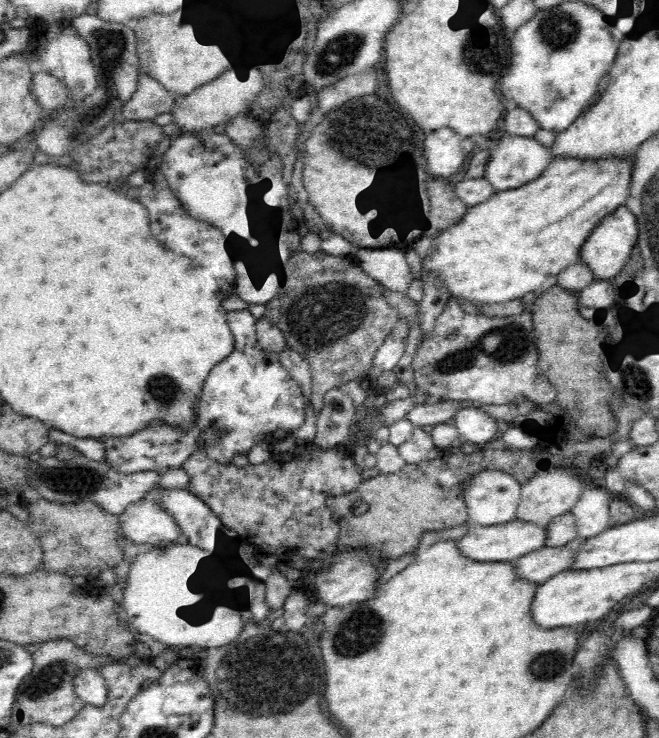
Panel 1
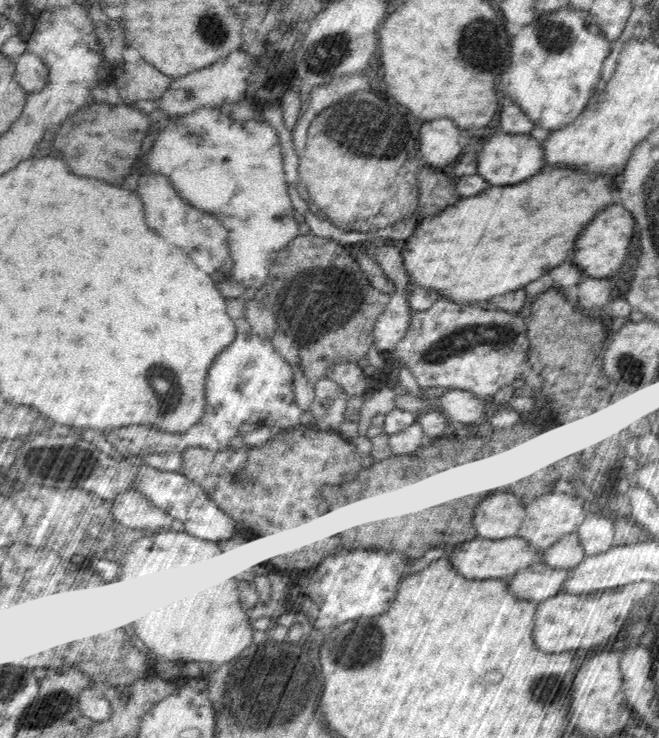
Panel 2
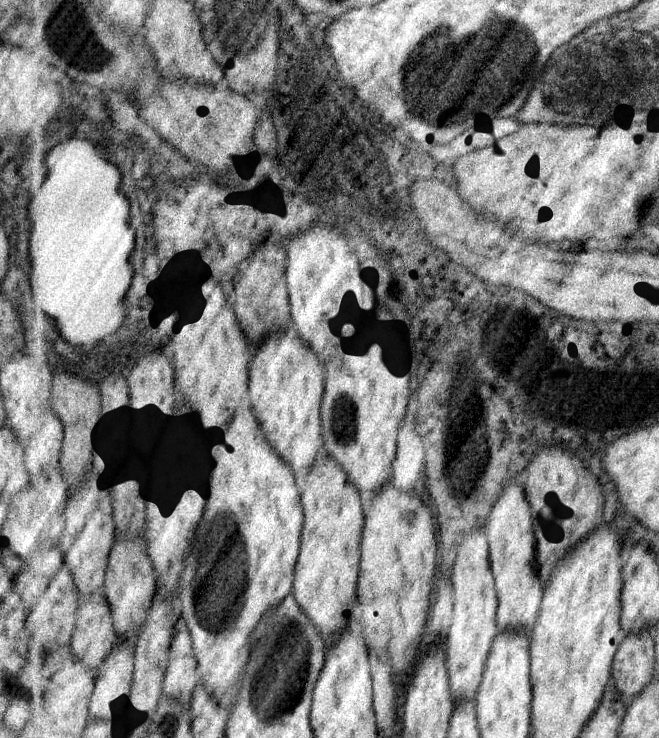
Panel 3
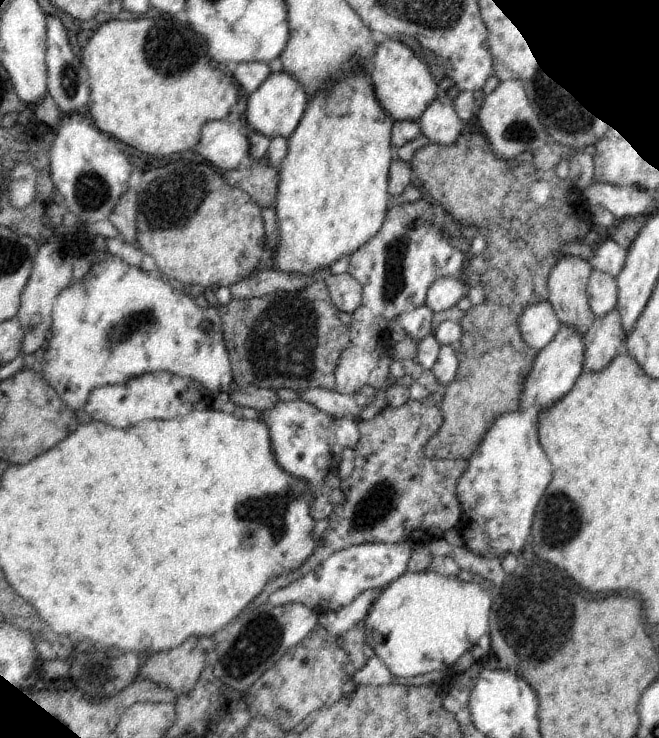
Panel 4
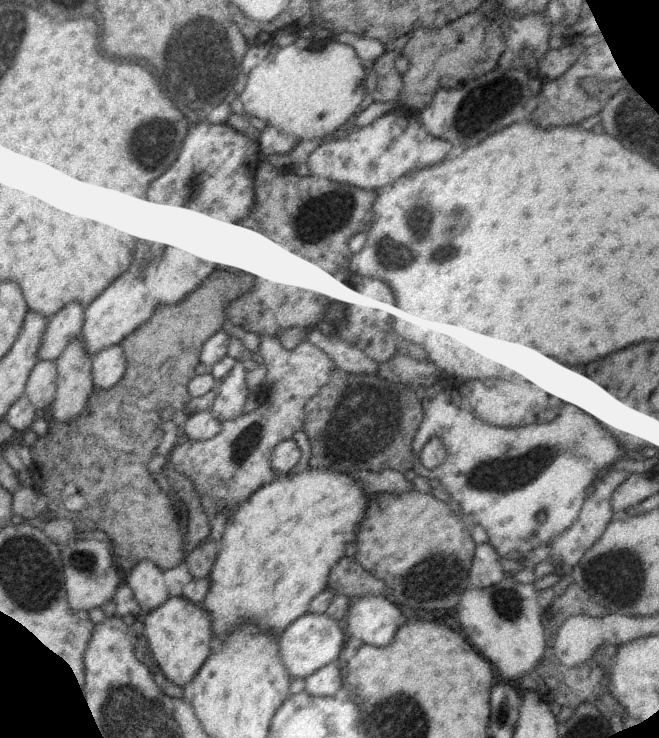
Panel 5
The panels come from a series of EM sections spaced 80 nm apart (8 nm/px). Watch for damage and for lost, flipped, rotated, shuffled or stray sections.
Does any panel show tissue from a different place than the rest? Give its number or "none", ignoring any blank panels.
3

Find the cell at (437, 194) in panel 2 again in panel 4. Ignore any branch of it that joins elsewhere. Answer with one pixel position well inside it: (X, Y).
(260, 180)

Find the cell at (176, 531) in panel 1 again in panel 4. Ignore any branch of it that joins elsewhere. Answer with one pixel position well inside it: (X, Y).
(337, 623)

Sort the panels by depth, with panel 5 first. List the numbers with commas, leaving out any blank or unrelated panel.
5, 4, 2, 1

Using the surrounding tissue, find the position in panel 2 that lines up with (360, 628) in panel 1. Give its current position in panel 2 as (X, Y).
(363, 636)

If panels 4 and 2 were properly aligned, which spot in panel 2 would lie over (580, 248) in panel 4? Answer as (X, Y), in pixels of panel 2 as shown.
(585, 508)

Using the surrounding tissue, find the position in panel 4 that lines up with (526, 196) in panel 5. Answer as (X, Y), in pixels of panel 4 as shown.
(187, 572)

